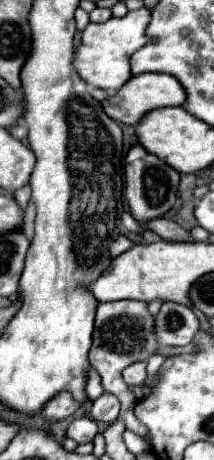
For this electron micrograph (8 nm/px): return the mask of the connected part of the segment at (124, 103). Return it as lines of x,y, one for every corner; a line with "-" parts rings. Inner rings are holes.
150,72
150,74
132,76
116,94
108,96
106,100
102,100
102,108
112,120
128,124
128,126
134,126
134,124
140,122
140,118
146,112
150,112
154,108
164,108
164,106
180,106
182,102
184,102
184,90
178,84
178,80
170,78
168,74

